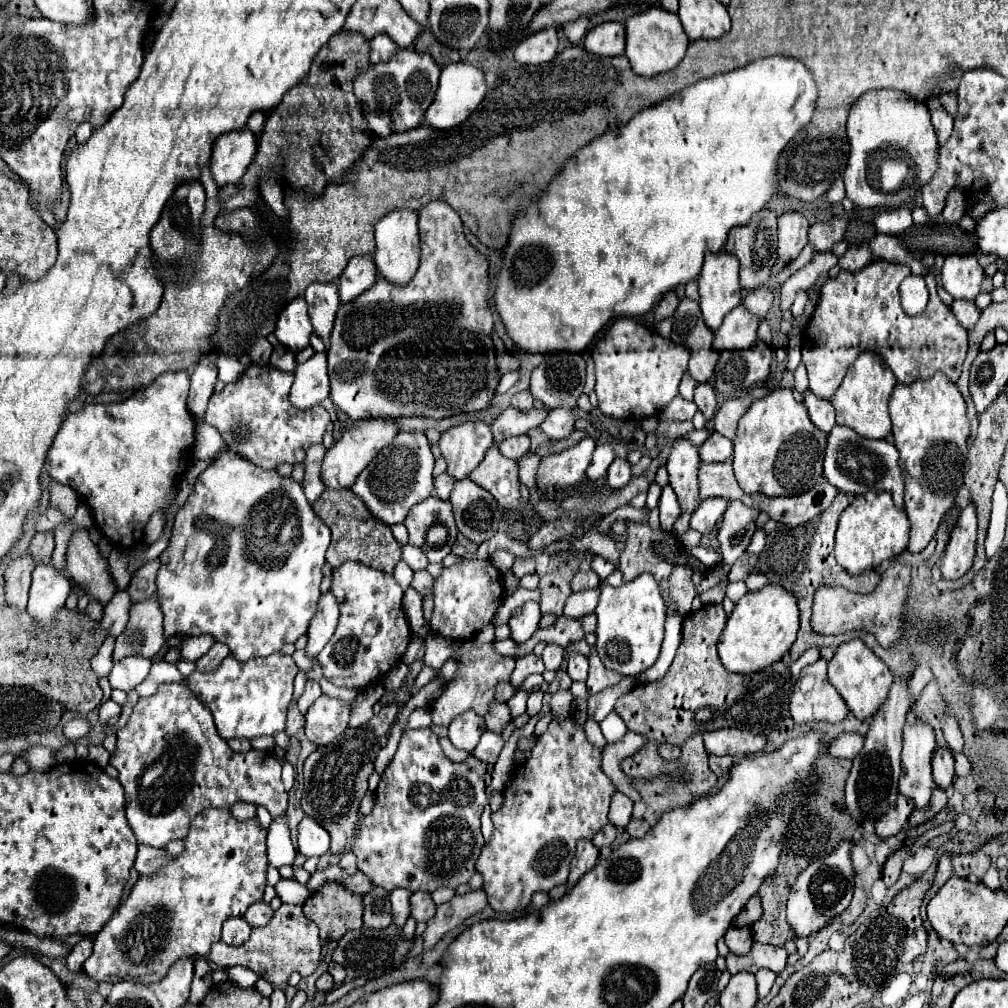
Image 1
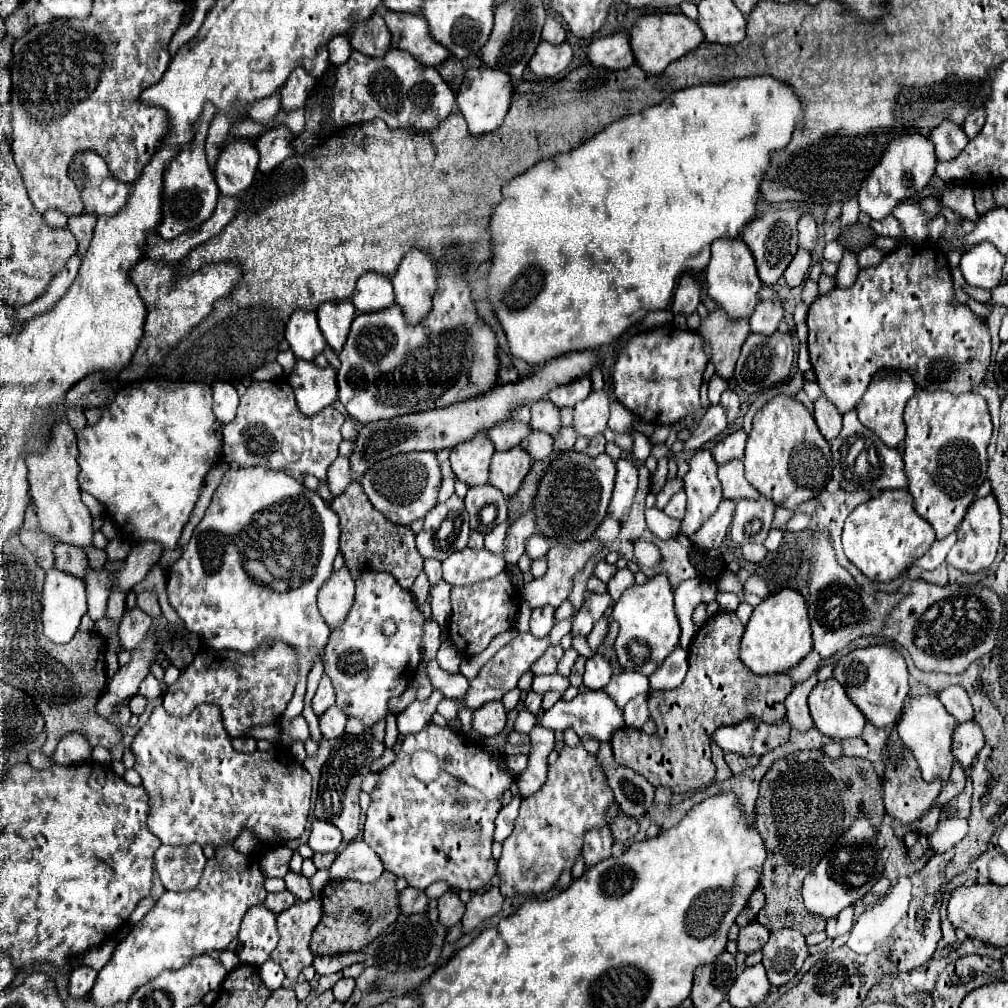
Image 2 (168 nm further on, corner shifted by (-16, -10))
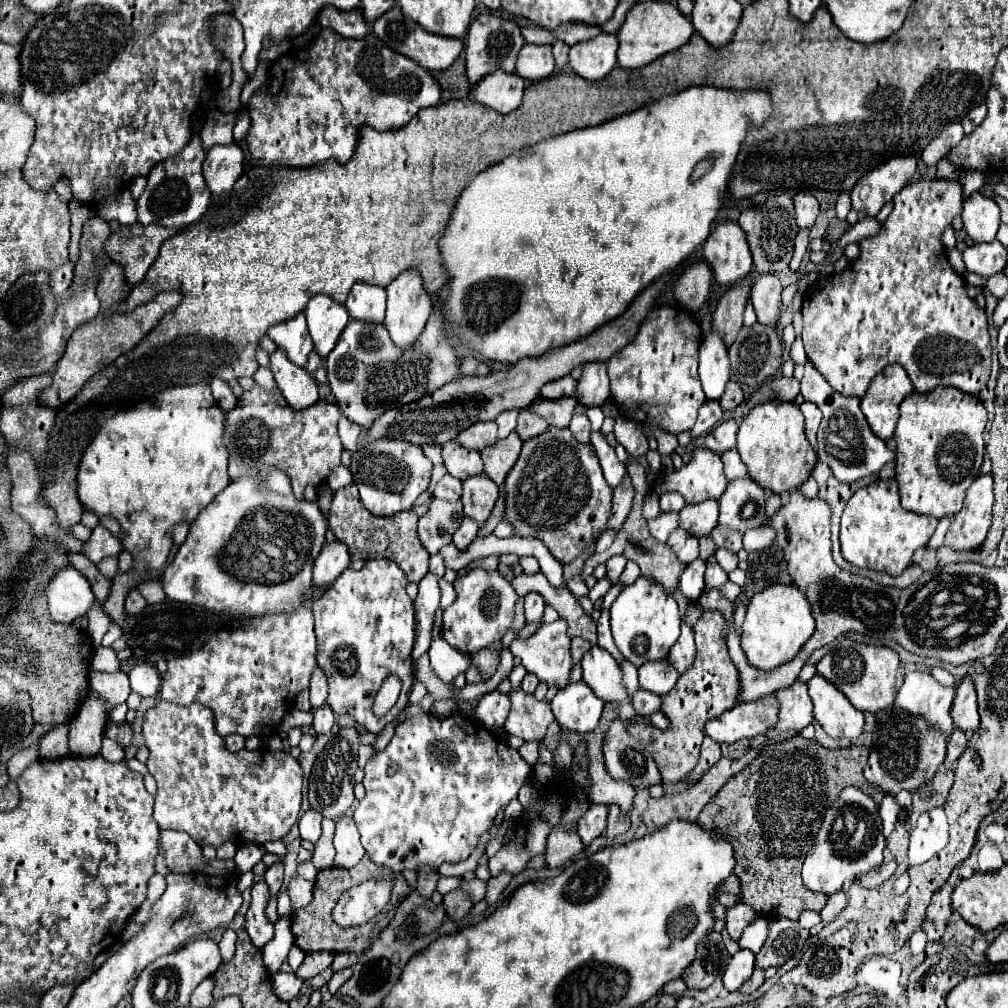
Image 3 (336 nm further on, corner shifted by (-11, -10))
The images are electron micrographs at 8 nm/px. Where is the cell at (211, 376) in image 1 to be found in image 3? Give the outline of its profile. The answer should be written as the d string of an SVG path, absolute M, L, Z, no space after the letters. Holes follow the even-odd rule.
M213 378L213 380L211 380L211 390L213 390L213 396L215 396L215 400L217 400L217 404L219 404L219 408L221 408L223 412L229 412L229 410L235 408L237 396L233 394L231 386L229 386L225 380Z

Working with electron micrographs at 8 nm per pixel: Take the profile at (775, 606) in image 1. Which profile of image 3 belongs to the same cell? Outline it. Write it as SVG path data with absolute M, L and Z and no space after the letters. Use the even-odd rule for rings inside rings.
M773 584L751 598L741 628L741 648L749 664L761 670L773 670L775 666L795 658L807 642L807 638L811 638L813 630L815 618L811 614L807 594L803 594L793 584Z

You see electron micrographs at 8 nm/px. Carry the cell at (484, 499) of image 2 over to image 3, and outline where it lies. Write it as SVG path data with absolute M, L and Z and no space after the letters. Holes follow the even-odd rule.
M477 474L463 480L461 502L465 506L465 516L473 518L479 526L483 526L495 506L497 496L499 486L491 482L491 478L487 478L485 474Z

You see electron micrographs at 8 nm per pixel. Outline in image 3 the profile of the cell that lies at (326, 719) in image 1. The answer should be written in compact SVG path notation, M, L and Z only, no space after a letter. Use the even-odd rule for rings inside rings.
M325 704L325 706L317 708L313 716L315 716L315 718L313 718L313 728L315 728L315 732L317 732L317 734L329 734L331 728L333 728L333 724L335 724L335 714L333 714L333 710Z

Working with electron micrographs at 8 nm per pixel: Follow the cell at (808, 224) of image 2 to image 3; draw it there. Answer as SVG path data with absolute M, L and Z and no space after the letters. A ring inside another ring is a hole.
M799 192L795 198L795 218L799 228L811 228L819 214L819 202L811 192Z

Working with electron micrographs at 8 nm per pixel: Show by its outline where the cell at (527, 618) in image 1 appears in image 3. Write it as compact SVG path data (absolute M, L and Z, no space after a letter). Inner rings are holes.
M529 592L529 594L525 594L523 600L525 600L525 620L527 622L541 620L543 618L543 606L545 606L543 596L537 592Z

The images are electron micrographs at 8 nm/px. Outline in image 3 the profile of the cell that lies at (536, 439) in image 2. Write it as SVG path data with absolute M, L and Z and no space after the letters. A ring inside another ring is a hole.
M527 408L519 412L519 418L517 418L517 434L521 436L521 440L527 440L527 438L533 438L535 434L541 434L545 428L547 428L547 420L541 418L539 414L535 412L529 412Z

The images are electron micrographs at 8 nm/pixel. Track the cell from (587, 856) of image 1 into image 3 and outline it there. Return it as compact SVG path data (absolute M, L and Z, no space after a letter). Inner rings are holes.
M591 804L589 810L577 820L577 834L585 844L591 844L593 838L601 836L605 830L607 806L605 804Z

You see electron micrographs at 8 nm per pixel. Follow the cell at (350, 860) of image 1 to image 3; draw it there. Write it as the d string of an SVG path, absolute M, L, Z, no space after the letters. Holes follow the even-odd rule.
M343 816L337 820L337 830L335 830L335 866L343 866L343 868L351 868L355 866L365 850L359 842L359 830L357 824L351 816Z

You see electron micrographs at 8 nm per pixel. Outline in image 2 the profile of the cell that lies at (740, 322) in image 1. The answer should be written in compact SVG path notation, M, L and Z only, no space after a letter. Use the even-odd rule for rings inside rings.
M758 302L750 318L750 332L772 336L778 330L780 320L782 320L780 302Z

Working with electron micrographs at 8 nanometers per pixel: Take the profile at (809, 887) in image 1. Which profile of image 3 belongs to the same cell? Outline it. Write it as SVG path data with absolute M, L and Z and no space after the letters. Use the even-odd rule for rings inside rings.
M847 786L841 790L839 798L827 808L823 822L815 834L813 846L807 850L803 860L803 882L813 892L833 894L845 886L845 880L855 880L863 872L883 862L885 838L883 838L883 822L879 816L879 808L869 794L855 786Z

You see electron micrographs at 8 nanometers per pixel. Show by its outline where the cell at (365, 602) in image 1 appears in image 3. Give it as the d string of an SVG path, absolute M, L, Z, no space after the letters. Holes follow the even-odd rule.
M369 560L361 570L347 568L313 604L317 664L329 680L327 704L337 716L345 712L373 734L381 732L407 706L415 680L415 664L411 658L415 612L405 586L407 578L393 560ZM389 674L397 674L403 682L399 706L393 706L383 718L377 718L373 714L373 698Z

